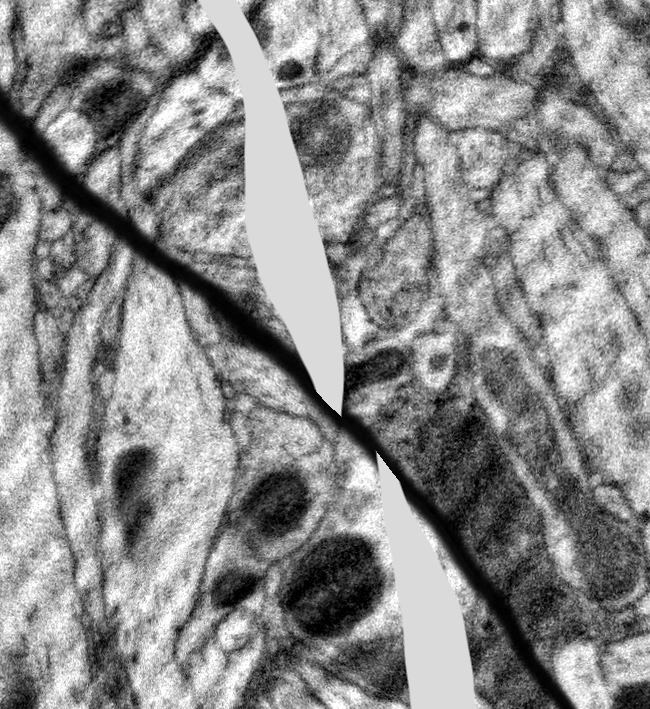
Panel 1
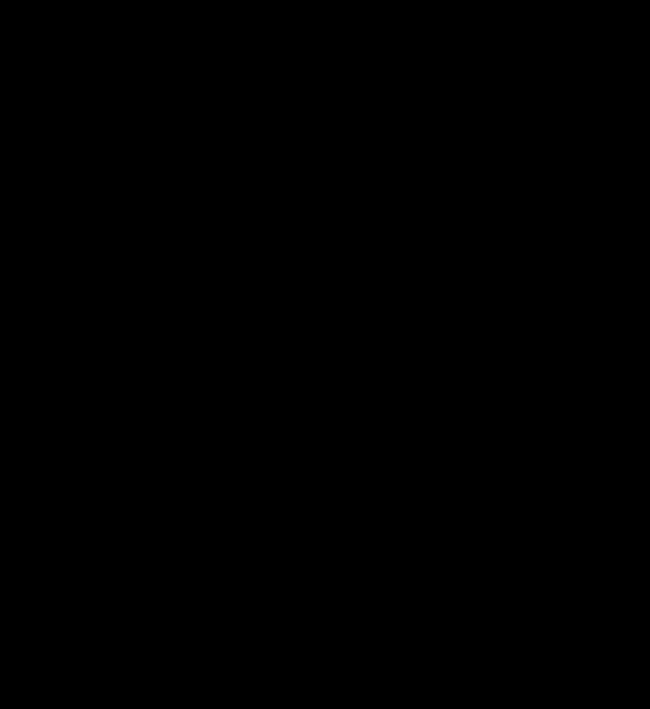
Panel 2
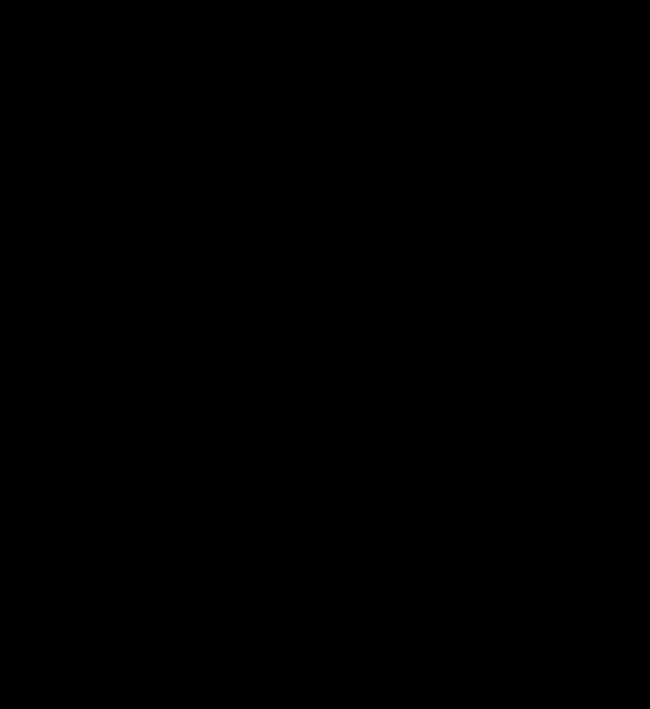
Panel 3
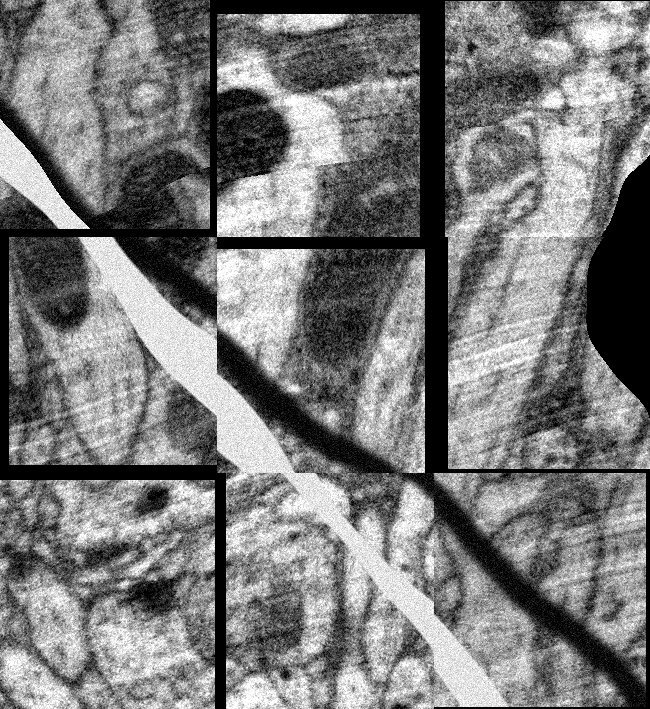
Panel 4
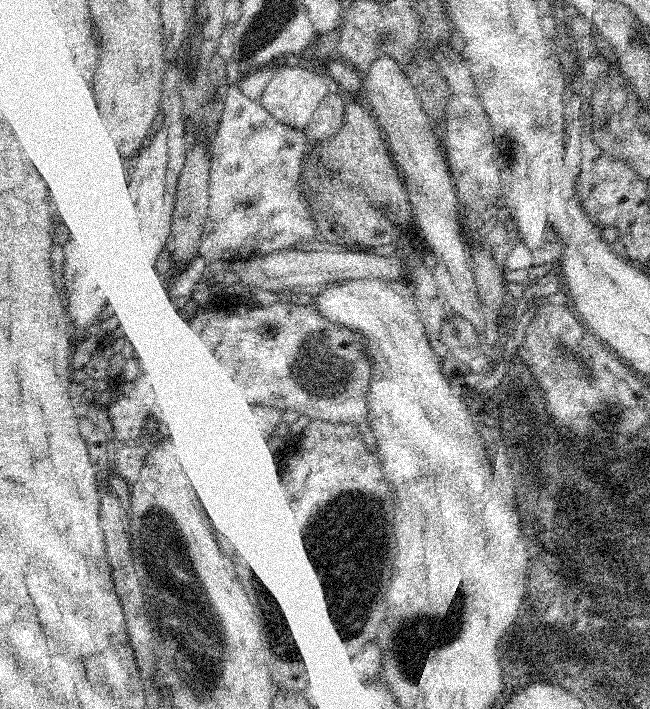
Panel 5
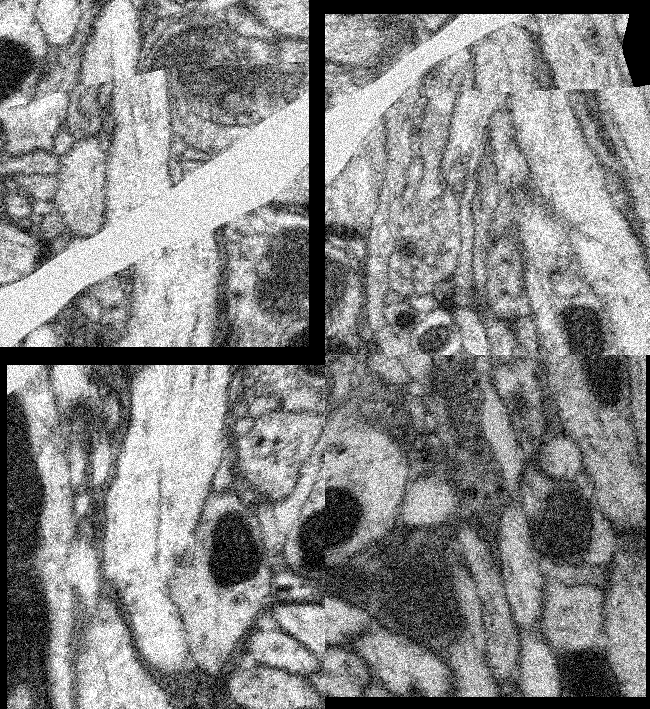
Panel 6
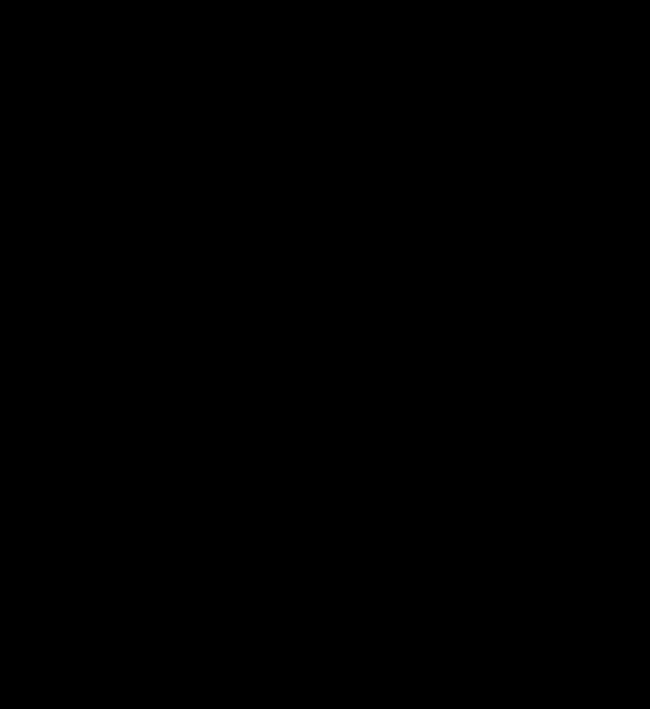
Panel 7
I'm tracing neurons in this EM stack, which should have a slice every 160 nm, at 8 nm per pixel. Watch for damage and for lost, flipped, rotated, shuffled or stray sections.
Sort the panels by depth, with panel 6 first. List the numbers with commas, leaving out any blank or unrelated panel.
6, 1, 4, 5

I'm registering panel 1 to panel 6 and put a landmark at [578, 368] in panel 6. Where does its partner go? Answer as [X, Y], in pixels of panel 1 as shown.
[606, 409]

